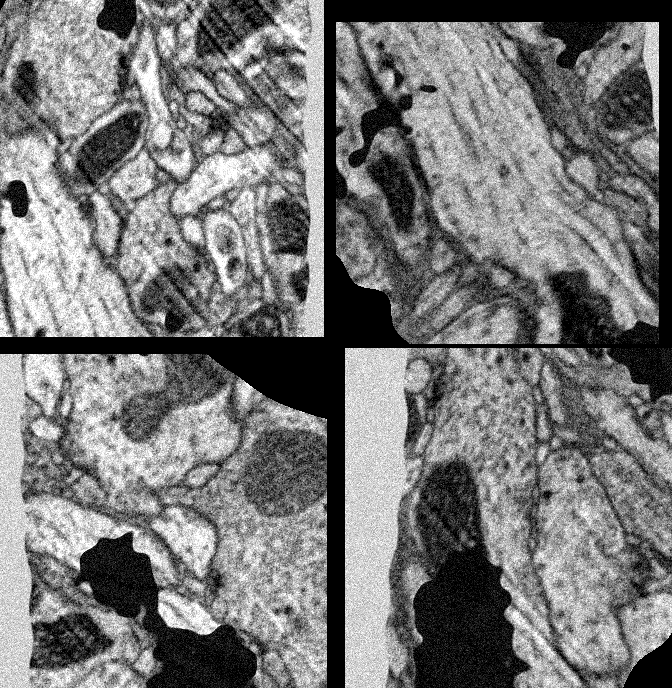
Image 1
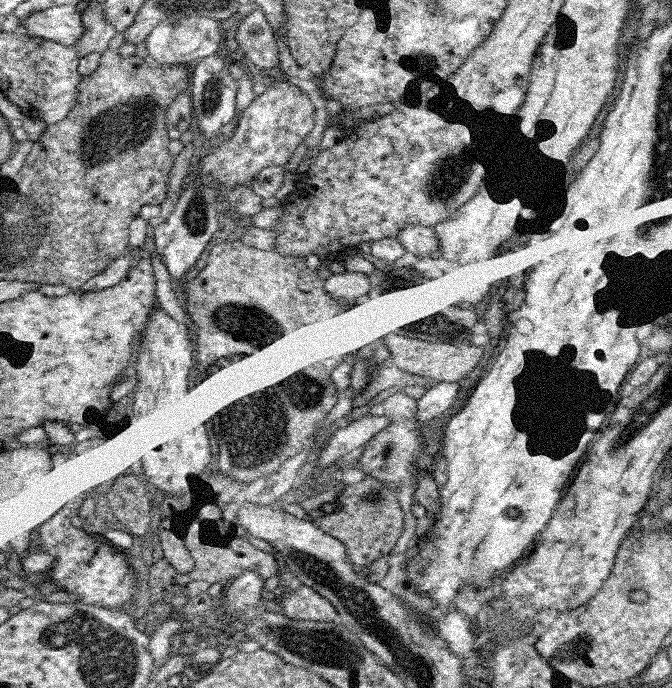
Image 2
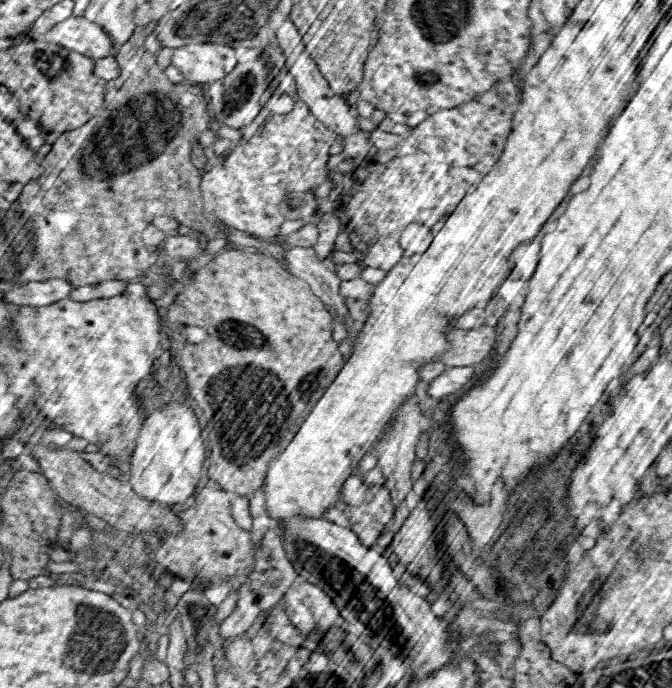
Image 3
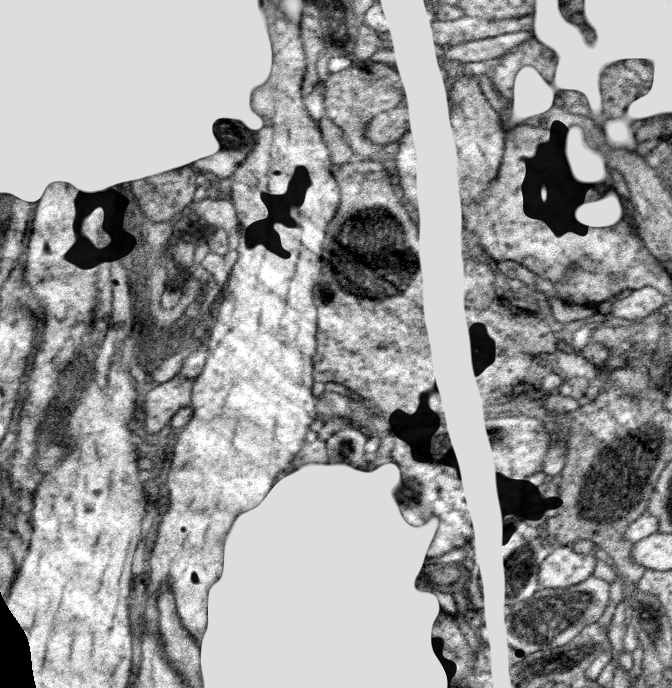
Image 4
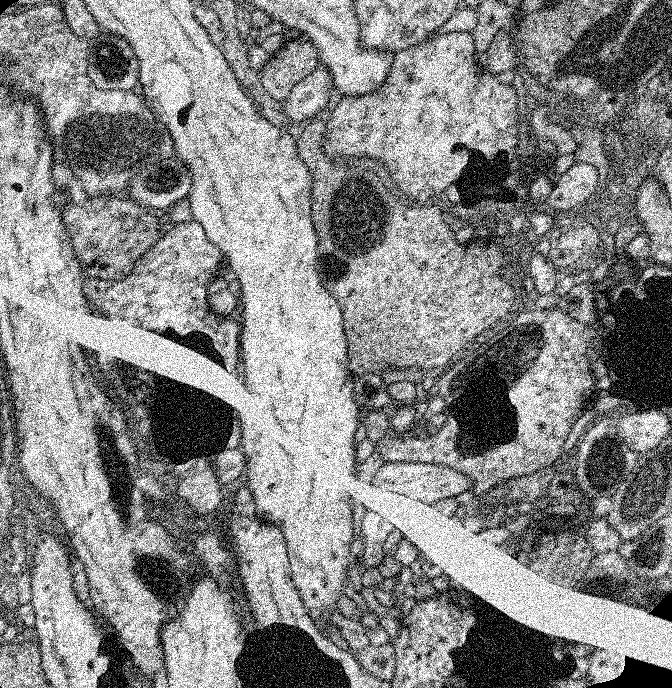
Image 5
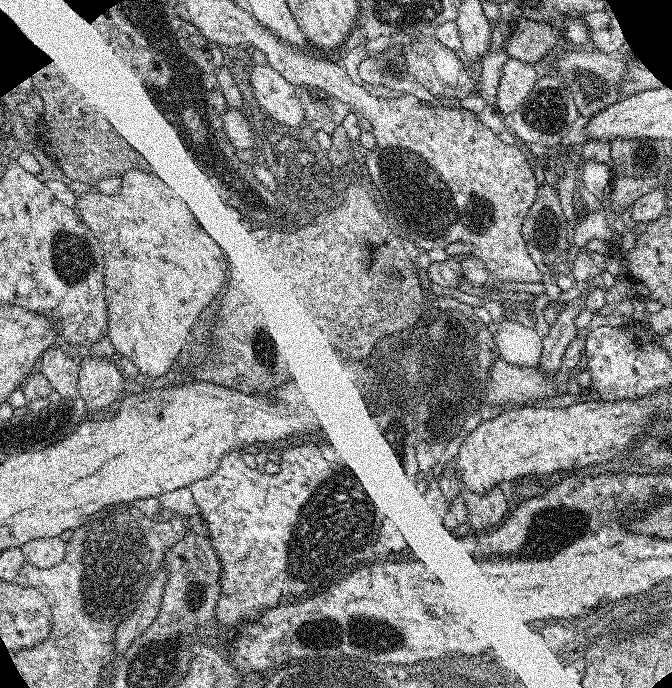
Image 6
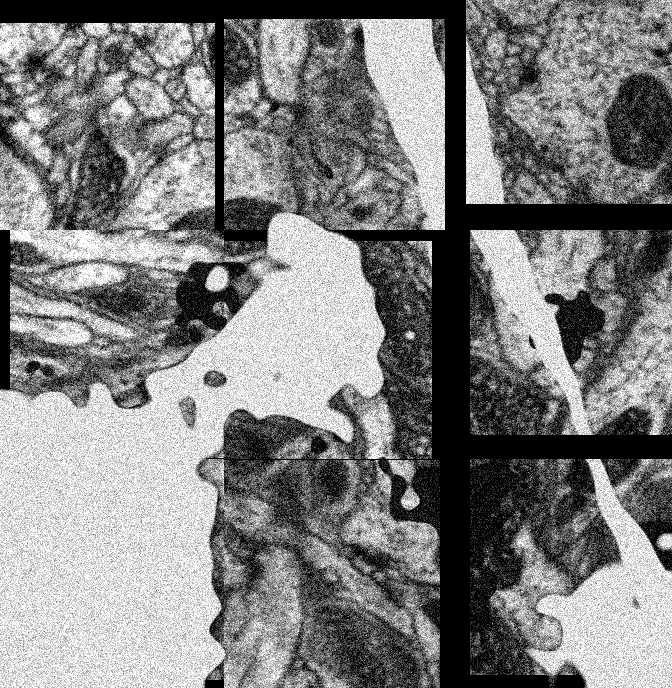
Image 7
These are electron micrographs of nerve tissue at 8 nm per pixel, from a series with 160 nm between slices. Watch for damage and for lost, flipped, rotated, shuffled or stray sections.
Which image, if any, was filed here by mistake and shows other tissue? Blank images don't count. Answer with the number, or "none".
none

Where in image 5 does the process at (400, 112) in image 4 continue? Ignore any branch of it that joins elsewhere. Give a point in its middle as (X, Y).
(308, 97)

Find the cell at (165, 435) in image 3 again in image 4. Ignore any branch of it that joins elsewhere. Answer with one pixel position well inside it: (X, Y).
(469, 146)

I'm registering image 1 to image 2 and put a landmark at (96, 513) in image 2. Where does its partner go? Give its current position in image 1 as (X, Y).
(288, 45)

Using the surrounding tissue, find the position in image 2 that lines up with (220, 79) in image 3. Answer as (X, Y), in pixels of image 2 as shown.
(208, 55)

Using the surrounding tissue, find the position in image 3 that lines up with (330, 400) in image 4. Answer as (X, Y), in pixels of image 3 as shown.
(346, 291)

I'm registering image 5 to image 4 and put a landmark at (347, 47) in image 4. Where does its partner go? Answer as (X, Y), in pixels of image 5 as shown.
(254, 36)

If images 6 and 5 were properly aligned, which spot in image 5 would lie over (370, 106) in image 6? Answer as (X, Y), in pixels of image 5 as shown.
(582, 302)

